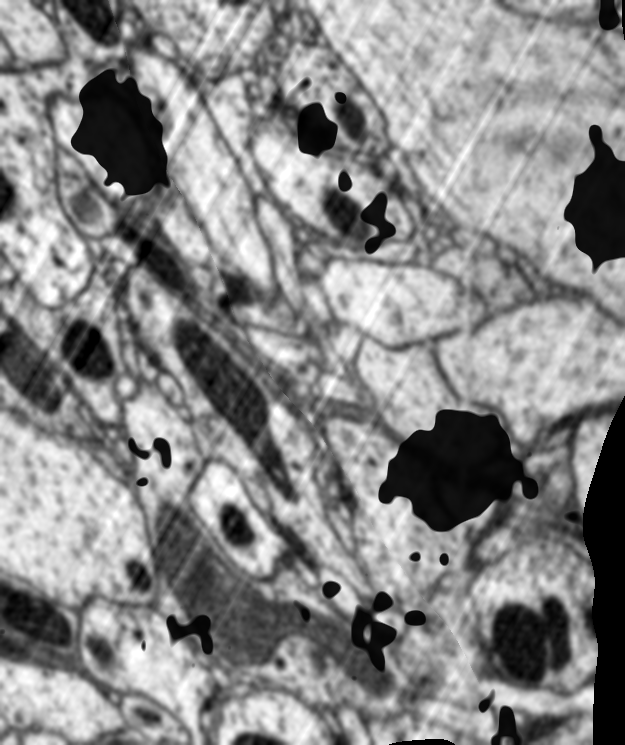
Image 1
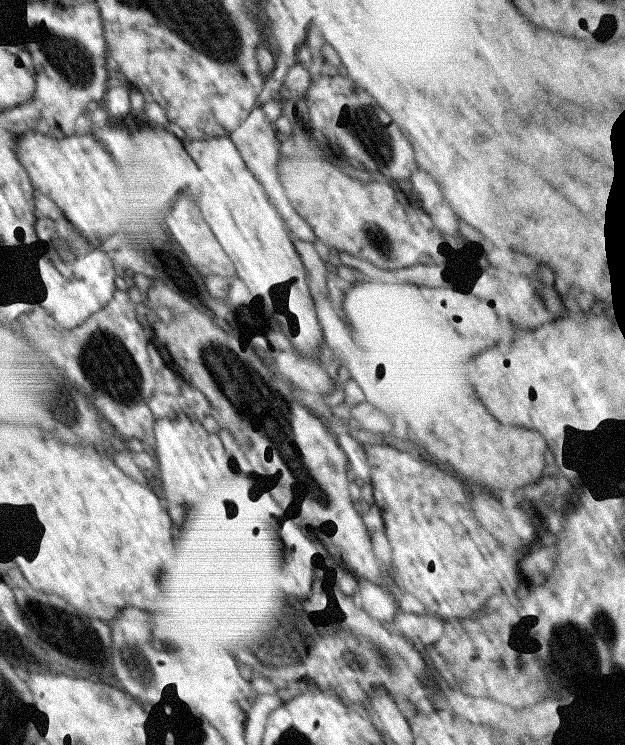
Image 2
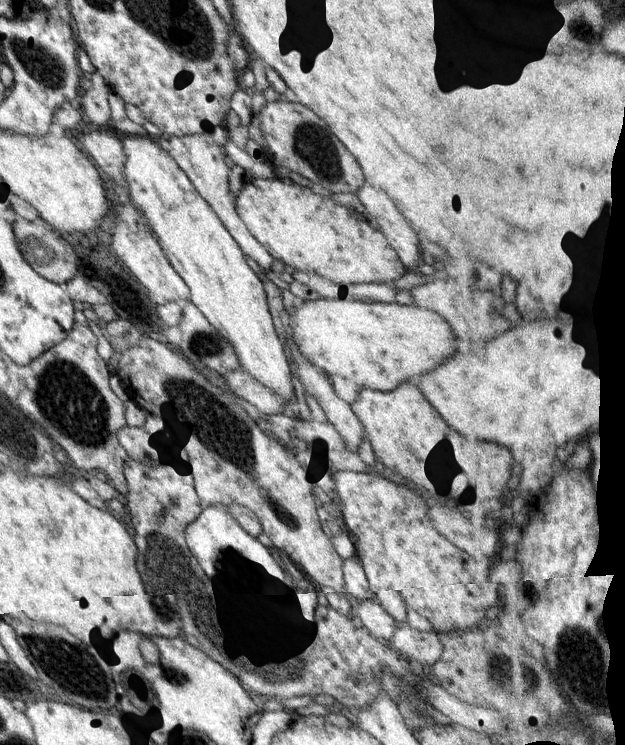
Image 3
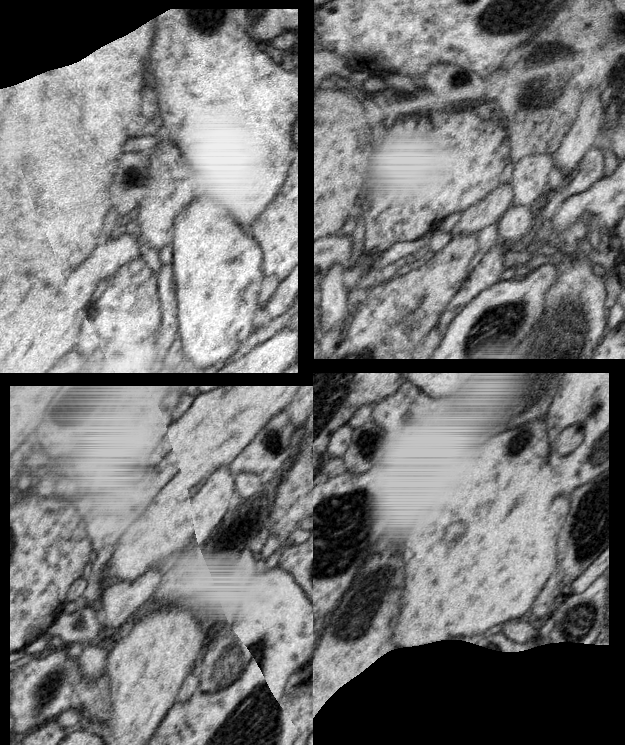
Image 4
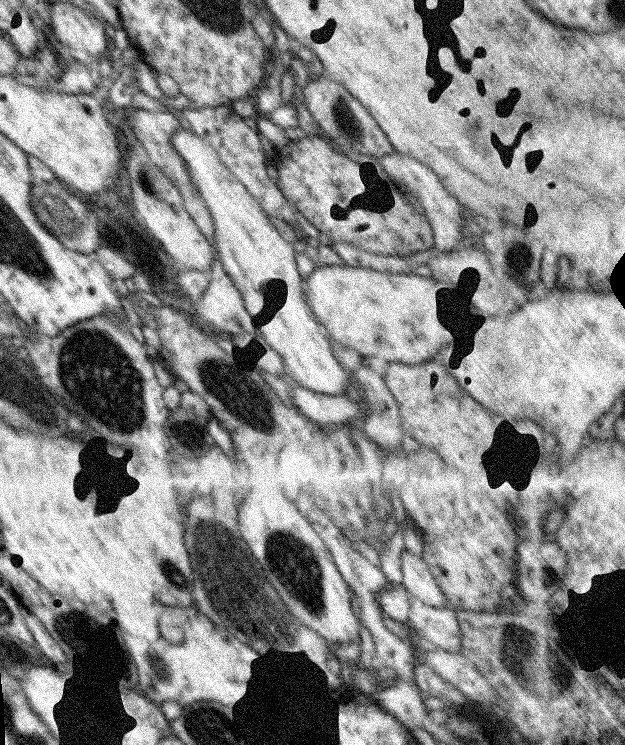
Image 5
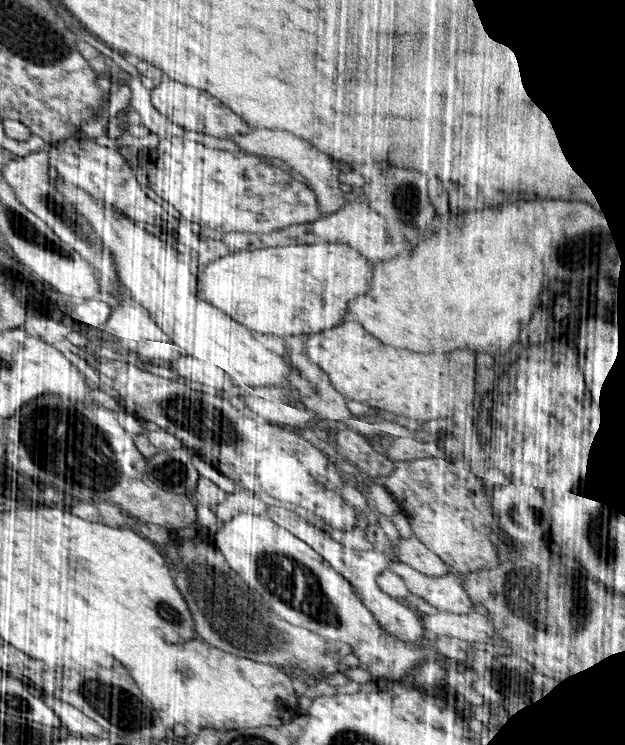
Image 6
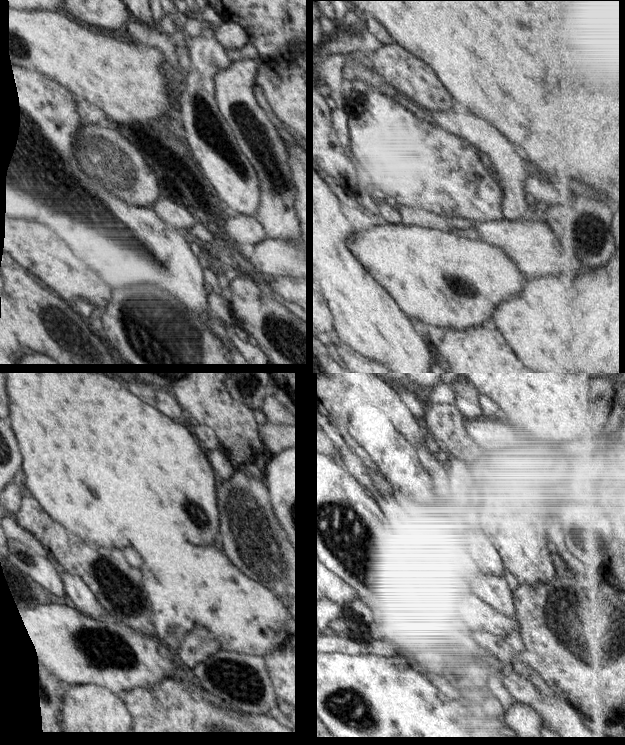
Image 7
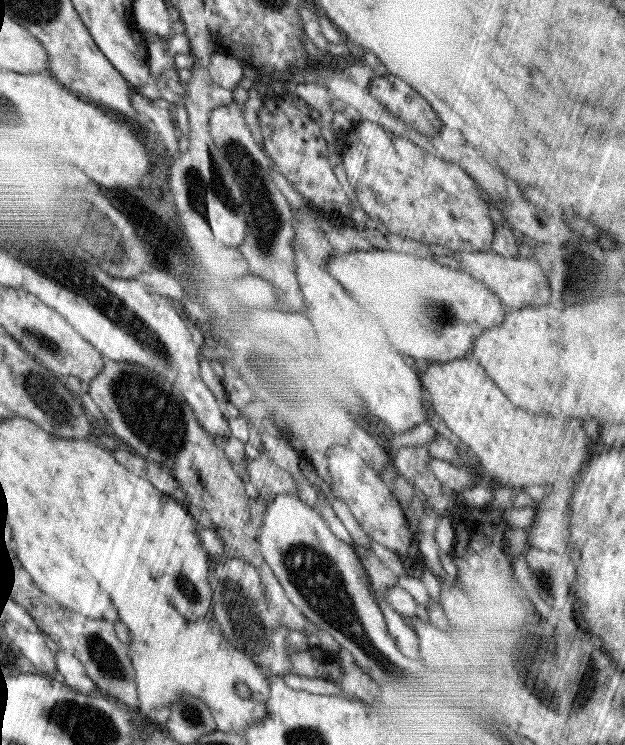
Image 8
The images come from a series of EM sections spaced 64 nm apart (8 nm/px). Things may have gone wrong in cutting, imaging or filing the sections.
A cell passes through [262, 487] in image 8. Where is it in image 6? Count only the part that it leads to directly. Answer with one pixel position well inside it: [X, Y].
[239, 501]

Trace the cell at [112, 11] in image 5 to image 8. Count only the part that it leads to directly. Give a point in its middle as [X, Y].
[150, 10]

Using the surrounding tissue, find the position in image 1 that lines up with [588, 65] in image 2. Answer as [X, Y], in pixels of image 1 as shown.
[563, 46]

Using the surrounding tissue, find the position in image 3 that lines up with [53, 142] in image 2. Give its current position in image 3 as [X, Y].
[34, 150]

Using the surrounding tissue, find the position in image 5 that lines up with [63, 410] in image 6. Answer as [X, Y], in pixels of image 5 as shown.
[103, 343]

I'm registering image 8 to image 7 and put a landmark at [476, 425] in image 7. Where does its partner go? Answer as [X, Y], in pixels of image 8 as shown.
[450, 467]

